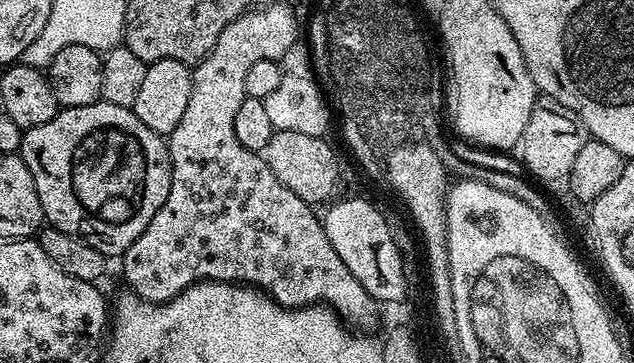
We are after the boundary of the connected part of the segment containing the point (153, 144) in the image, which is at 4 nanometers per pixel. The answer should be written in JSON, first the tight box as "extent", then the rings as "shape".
{"extent":[19,102,171,258],"shape":[[[104,102],[75,106],[74,108],[61,108],[55,114],[55,118],[51,118],[51,122],[43,122],[43,126],[24,129],[19,155],[21,161],[27,166],[27,170],[31,170],[31,178],[35,182],[35,190],[39,194],[39,206],[45,215],[44,223],[50,228],[63,230],[63,234],[75,234],[79,238],[83,238],[107,258],[124,257],[131,242],[135,242],[135,238],[139,238],[139,234],[143,234],[143,230],[147,230],[151,218],[155,218],[155,210],[159,210],[159,206],[163,206],[163,202],[167,202],[167,194],[171,190],[171,158],[166,137],[151,130],[151,126],[143,126],[143,122],[139,122],[139,118],[132,108]]]}

